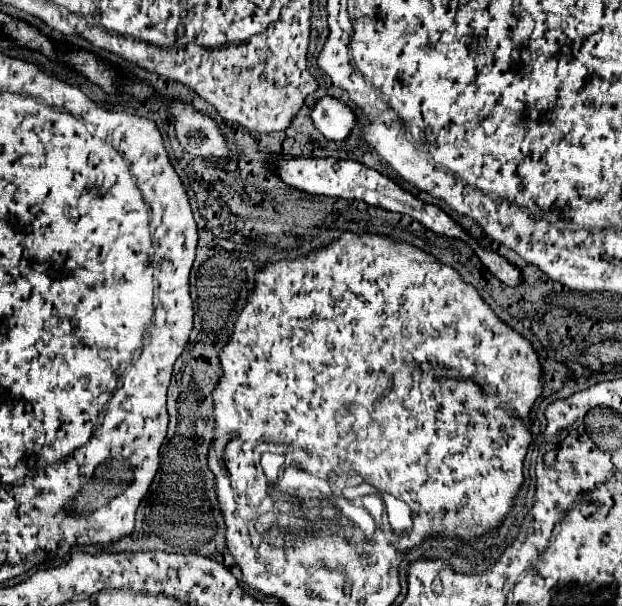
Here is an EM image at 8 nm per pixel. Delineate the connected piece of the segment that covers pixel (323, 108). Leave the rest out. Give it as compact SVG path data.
M324 97L312 109L312 121L326 139L340 143L350 137L356 125L356 115L348 105L340 103L338 99Z

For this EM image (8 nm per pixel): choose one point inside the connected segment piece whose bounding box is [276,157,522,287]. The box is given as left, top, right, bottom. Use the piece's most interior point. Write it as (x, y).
(330, 177)

